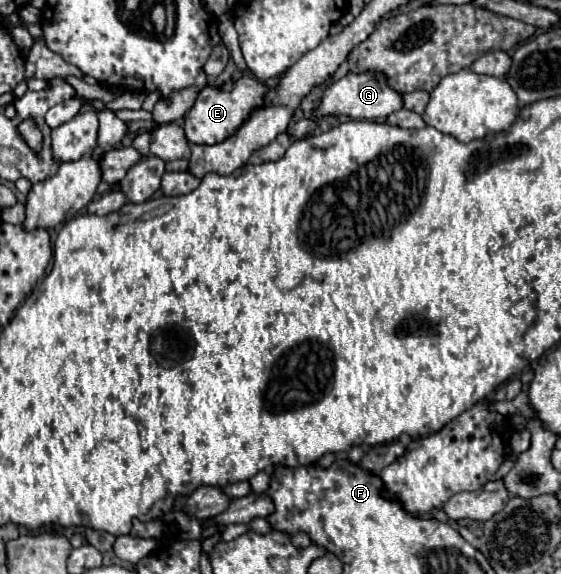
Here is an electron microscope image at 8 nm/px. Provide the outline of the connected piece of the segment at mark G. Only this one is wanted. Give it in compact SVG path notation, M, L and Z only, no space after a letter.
M363 71L363 73L347 73L343 79L331 83L323 95L319 109L315 111L317 117L323 115L347 115L351 119L385 119L393 111L403 107L403 97L395 89L389 87L383 73Z

